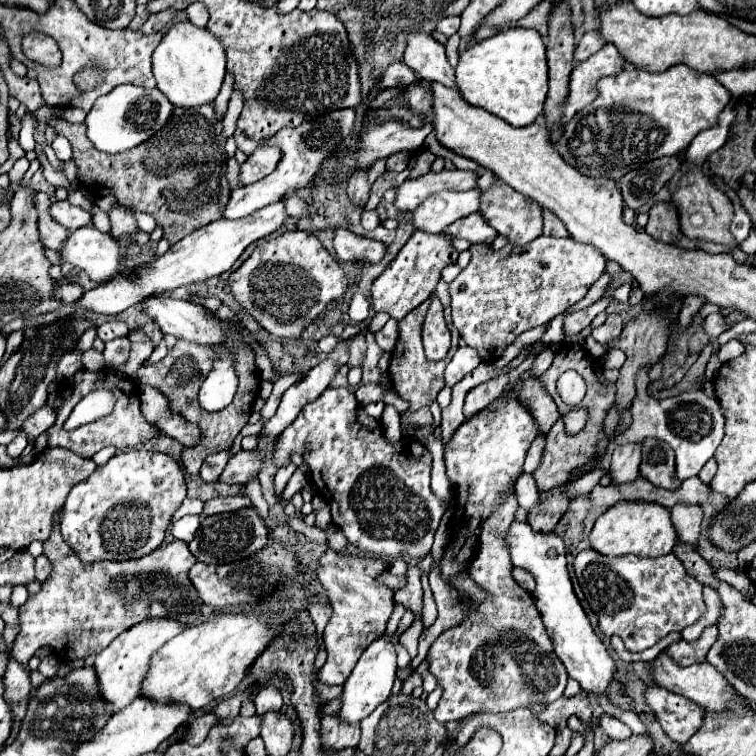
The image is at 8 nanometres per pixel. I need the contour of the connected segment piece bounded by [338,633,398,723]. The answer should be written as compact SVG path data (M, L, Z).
M394 633L392 637L382 635L380 639L372 641L368 645L368 649L362 653L362 657L360 657L358 665L354 667L352 675L344 683L344 691L342 691L342 697L340 697L342 707L338 711L340 721L344 721L344 723L360 723L380 703L384 703L384 699L388 699L392 695L396 669L398 669L396 667L396 641L398 641L398 633Z

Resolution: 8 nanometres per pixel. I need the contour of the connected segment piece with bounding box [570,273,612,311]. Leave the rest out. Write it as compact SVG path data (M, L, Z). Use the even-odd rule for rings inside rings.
M604 273L604 275L600 275L600 279L598 279L598 281L592 285L592 289L588 291L588 295L586 295L586 297L584 297L580 303L572 305L572 307L570 307L570 311L578 311L578 309L584 309L584 307L588 307L588 305L596 303L598 299L602 299L610 283L612 283L612 275L610 275L610 273Z

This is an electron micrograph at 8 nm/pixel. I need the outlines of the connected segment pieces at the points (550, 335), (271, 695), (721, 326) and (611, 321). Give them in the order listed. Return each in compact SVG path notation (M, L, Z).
M566 313L558 315L556 319L552 319L552 321L548 323L548 331L544 333L542 343L546 343L546 345L560 345L560 343L564 341L564 331L562 331L562 321L564 321L564 317L566 317Z
M262 687L258 695L254 697L256 703L256 713L262 715L266 711L280 711L282 707L282 695L276 687Z
M712 313L712 315L708 315L708 317L704 319L704 331L706 331L708 335L718 337L718 335L724 333L726 329L728 329L728 325L726 325L726 319L724 319L722 313Z
M608 315L606 323L600 325L600 327L596 327L596 329L592 331L592 337L594 337L598 343L606 345L606 343L616 341L618 335L620 335L620 331L622 331L622 319L620 319L618 315Z

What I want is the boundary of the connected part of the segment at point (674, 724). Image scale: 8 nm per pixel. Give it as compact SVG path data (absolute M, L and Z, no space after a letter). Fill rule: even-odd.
M652 685L646 687L644 697L664 733L676 743L686 743L704 723L704 709L672 691Z

